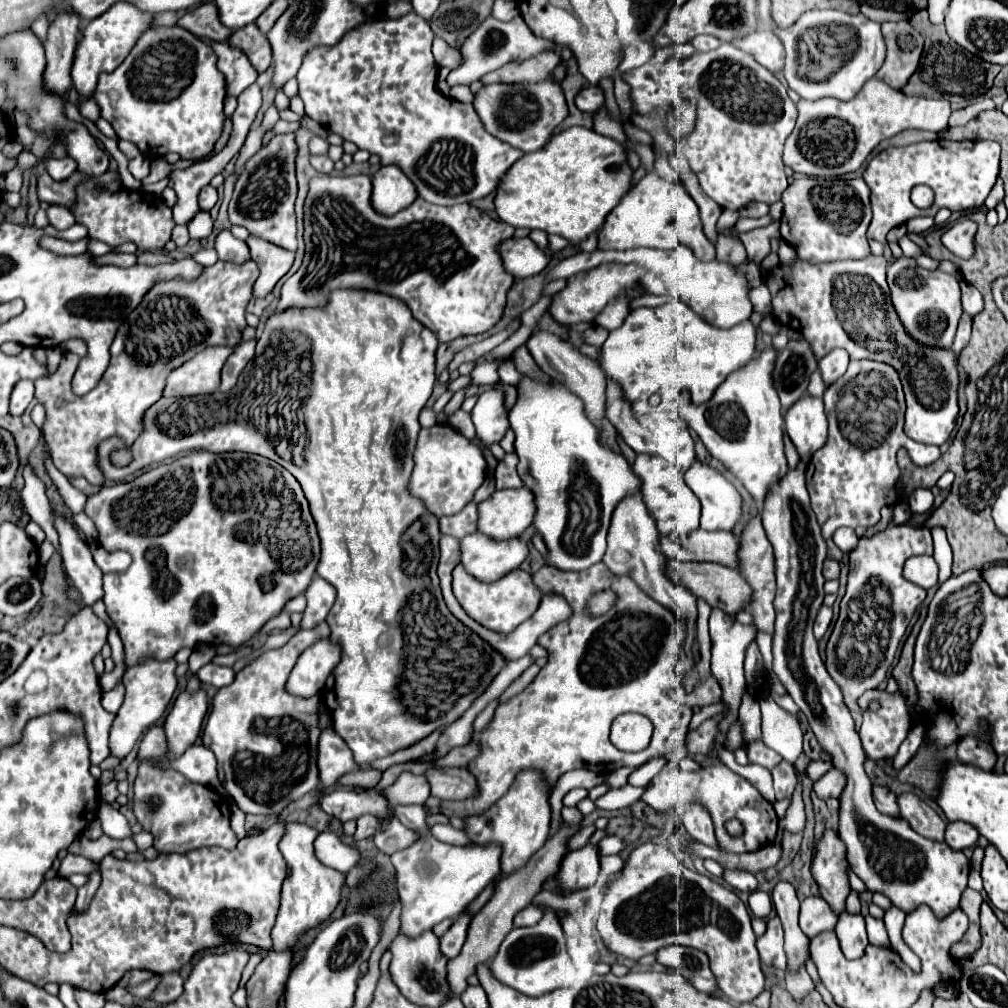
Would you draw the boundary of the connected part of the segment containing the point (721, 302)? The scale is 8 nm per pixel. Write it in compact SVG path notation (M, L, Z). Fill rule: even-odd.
M677 246L675 250L653 250L653 248L635 248L635 250L595 250L595 252L579 252L565 260L653 260L653 272L657 272L667 284L675 298L689 304L689 308L701 316L707 324L717 328L731 328L743 320L747 320L753 312L753 306L747 298L747 280L735 272L733 264L711 260L701 262L693 256L687 246Z

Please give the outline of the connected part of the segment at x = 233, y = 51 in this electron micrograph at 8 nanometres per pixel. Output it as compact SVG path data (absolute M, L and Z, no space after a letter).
M211 42L211 46L219 58L217 66L227 82L227 94L239 96L257 80L257 72L253 72L249 58L243 52L237 52L237 48L229 48L225 42Z

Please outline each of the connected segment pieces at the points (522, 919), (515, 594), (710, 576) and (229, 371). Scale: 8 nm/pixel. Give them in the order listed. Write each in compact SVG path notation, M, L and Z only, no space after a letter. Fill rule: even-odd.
M527 906L515 916L513 924L515 926L533 926L533 924L537 924L537 920L541 920L541 916L543 916L543 912L537 906Z
M461 564L453 570L453 594L463 606L463 610L481 626L499 632L499 634L509 634L513 632L521 622L525 622L539 606L541 602L541 592L533 588L533 578L529 572L517 568L507 574L507 578L501 578L491 584L481 584L479 580L473 580Z
M667 560L665 572L673 582L683 584L687 590L691 590L697 598L705 600L711 608L721 608L727 614L735 614L743 610L743 606L749 602L749 584L741 580L741 574L733 568L725 568L721 564L713 562L679 562L679 560ZM673 568L673 570L671 570Z
M255 340L245 342L245 344L239 344L235 348L235 352L229 356L229 360L225 362L225 368L223 368L221 392L229 392L237 384L237 378L239 378L241 370L245 368L245 364L251 360L253 352L255 352Z

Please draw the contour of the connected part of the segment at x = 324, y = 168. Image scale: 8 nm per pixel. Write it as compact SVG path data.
M311 154L311 166L313 166L317 172L321 172L321 174L333 172L333 162L331 162L329 156L315 156L315 154Z

